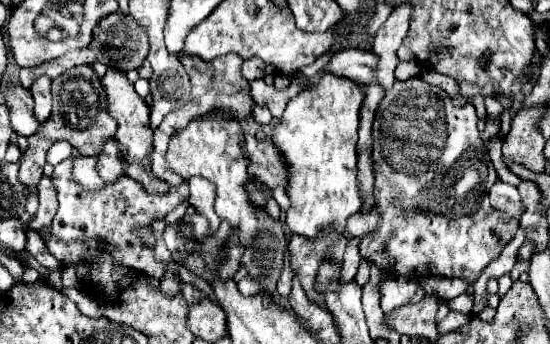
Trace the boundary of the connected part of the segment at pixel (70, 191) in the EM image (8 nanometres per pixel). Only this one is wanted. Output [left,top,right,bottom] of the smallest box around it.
[53,158,187,280]

